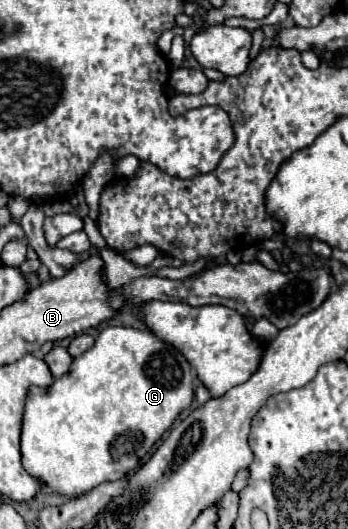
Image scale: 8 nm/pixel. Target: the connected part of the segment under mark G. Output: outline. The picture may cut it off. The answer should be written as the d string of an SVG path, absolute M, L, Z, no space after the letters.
M106 327L86 355L72 361L70 371L52 383L48 391L30 387L24 425L22 425L22 461L30 475L44 479L46 487L78 497L106 481L118 481L134 471L148 453L160 443L182 411L194 399L194 377L186 357L172 345L160 341L150 331L132 327Z

